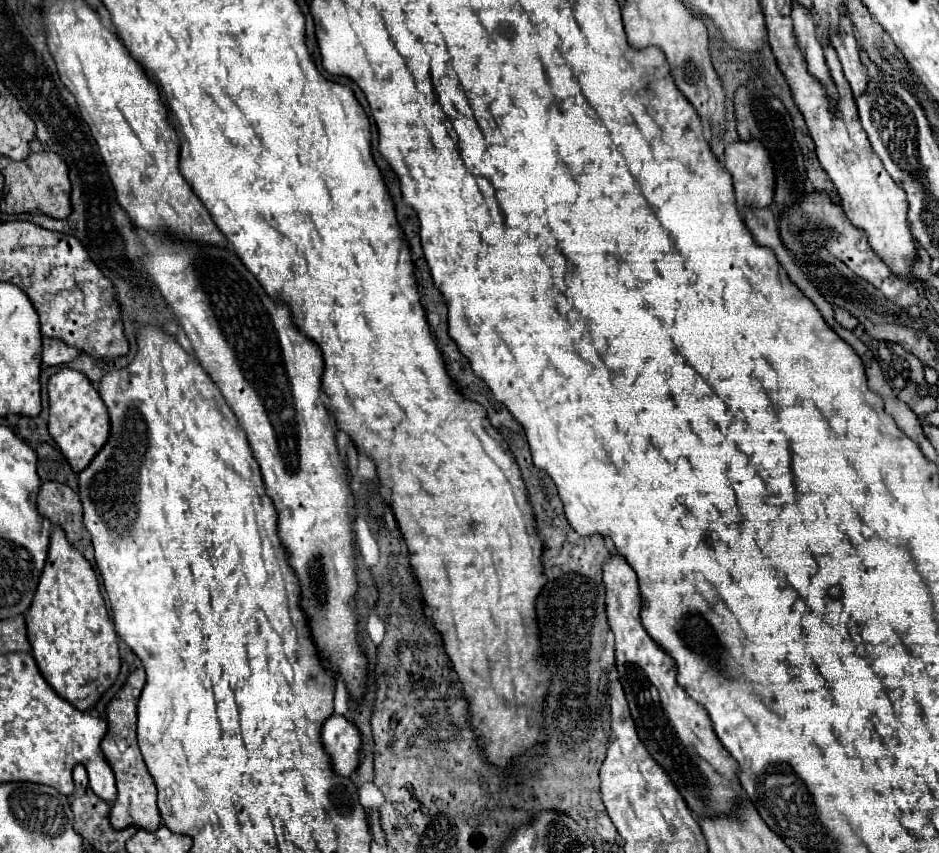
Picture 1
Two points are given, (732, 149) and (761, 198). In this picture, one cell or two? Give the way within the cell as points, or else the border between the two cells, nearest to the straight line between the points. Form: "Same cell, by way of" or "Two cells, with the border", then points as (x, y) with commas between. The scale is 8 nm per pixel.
Same cell, by way of (750, 182)

